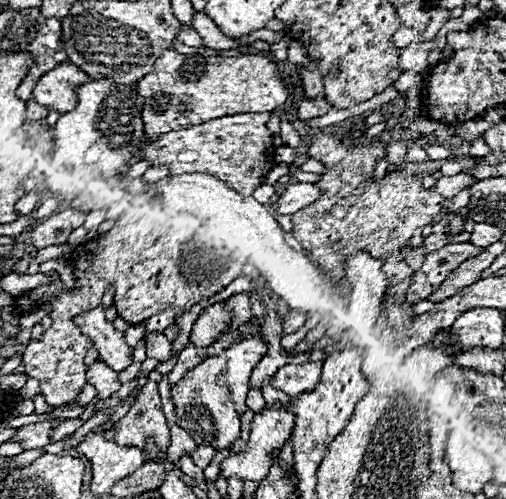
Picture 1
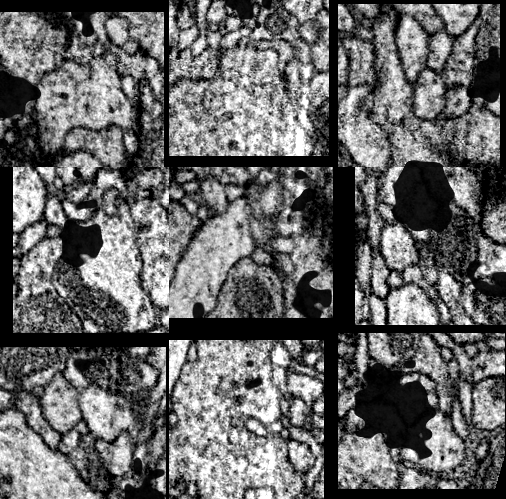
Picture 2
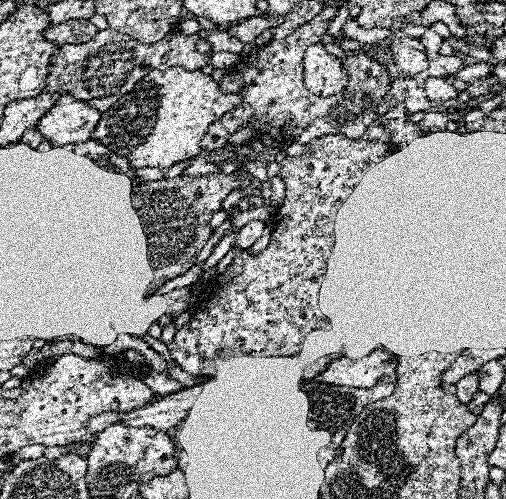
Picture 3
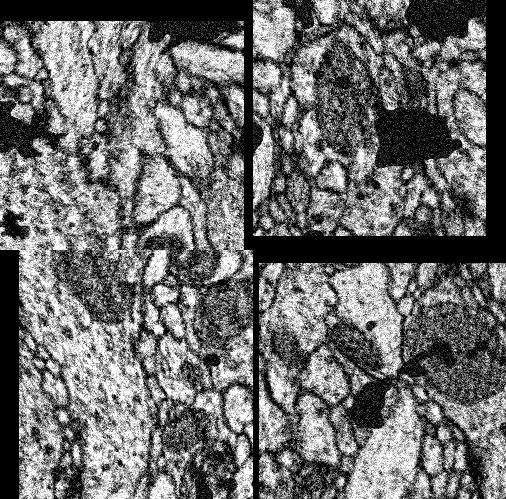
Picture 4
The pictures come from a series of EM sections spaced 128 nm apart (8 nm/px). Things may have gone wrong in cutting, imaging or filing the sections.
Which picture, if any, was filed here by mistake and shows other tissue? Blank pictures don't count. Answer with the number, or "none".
none

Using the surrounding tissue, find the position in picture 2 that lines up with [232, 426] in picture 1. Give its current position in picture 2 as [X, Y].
[420, 307]

